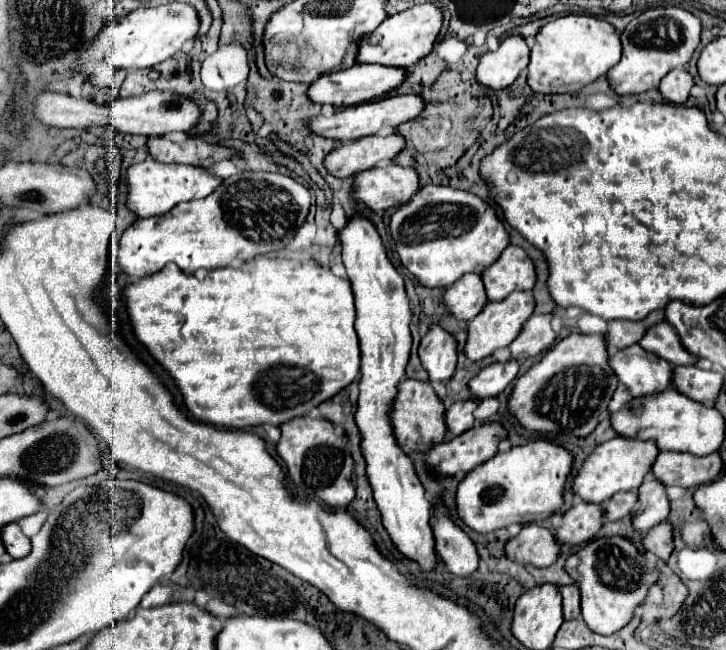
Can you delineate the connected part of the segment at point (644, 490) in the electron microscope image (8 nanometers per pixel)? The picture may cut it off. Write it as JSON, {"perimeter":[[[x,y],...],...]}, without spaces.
{"perimeter":[[[646,475],[642,481],[642,487],[638,489],[638,507],[632,513],[632,525],[636,531],[646,533],[654,525],[662,523],[670,513],[668,497],[664,493],[664,487],[660,485],[654,475]]]}

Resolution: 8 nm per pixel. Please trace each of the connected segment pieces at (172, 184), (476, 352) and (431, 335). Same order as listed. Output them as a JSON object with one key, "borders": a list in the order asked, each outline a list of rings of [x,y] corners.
{"borders":[[[[146,159],[142,163],[130,165],[126,169],[126,201],[124,205],[136,213],[140,219],[144,217],[154,217],[154,215],[164,215],[168,213],[174,205],[182,201],[192,201],[192,199],[204,199],[208,197],[222,179],[206,173],[202,167],[194,165],[162,165],[154,159]]],[[[514,291],[512,295],[508,295],[502,301],[492,301],[488,303],[478,317],[474,317],[468,323],[468,339],[466,339],[466,347],[464,353],[470,361],[480,361],[488,355],[492,355],[496,349],[500,347],[508,347],[520,333],[524,321],[532,315],[534,311],[534,297],[532,291]]],[[[432,325],[422,337],[418,355],[430,383],[448,381],[456,369],[456,339],[442,327]]]]}

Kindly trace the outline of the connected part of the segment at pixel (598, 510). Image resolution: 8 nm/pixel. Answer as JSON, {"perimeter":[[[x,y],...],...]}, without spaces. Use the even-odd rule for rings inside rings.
{"perimeter":[[[578,503],[562,515],[562,525],[556,529],[560,545],[582,545],[596,537],[602,527],[602,507],[594,503]]]}

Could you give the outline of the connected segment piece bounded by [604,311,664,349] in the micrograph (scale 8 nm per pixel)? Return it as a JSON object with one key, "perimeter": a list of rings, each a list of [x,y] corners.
{"perimeter":[[[654,311],[642,321],[610,321],[606,329],[606,343],[612,349],[626,349],[642,339],[648,327],[664,321],[664,311]]]}

